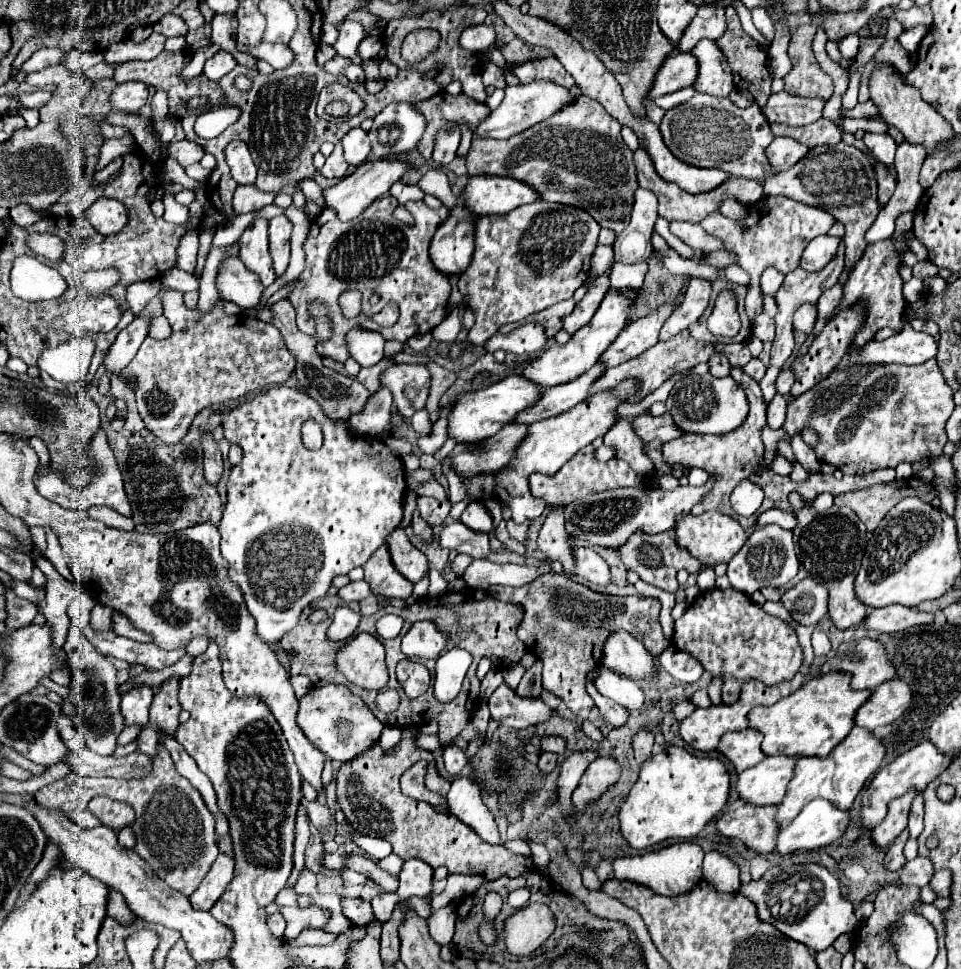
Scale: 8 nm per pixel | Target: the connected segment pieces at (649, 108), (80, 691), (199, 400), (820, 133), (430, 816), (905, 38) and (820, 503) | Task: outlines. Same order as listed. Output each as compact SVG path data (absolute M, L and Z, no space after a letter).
M648 99L645 102L645 108L648 117L654 122L657 126L661 123L661 120L665 114L665 110L658 107L652 100Z
M77 626L69 628L67 640L65 640L65 654L71 670L71 692L61 704L61 712L73 720L73 726L77 734L83 736L89 750L111 756L117 748L117 738L125 728L125 718L121 714L121 694L119 694L119 682L117 682L117 670L115 666L99 654L91 642L83 636L83 632Z
M165 290L165 318L171 324L171 336L165 340L145 340L129 364L129 370L119 378L123 382L127 382L129 376L137 378L135 396L139 416L147 430L151 430L161 442L169 446L175 446L183 440L193 418L209 404L239 400L253 390L265 390L269 386L283 384L295 368L295 356L289 354L281 332L273 324L265 324L251 316L243 318L225 314L223 302L215 302L210 312L203 314L197 308L187 308L181 292Z
M825 118L801 126L801 128L787 128L785 124L771 124L771 130L775 132L775 136L789 136L809 148L815 148L819 144L833 144L841 140L841 132L837 130L837 126Z
M409 728L403 732L401 744L397 744L393 750L383 752L381 746L377 744L373 746L373 750L361 754L361 758L353 762L345 762L337 772L335 780L337 780L337 800L341 804L347 822L359 834L377 836L391 842L393 854L405 860L421 858L429 862L433 868L447 866L449 874L485 874L488 880L495 881L505 874L521 876L523 872L533 869L529 858L513 854L505 846L493 846L483 842L469 826L459 822L453 814L437 812L427 802L419 802L409 796L403 796L399 790L399 778L407 768L411 768L419 760L429 762L427 776L425 776L427 790L447 794L451 780L439 776L431 752L421 750L413 744L413 732Z
M917 25L910 30L904 31L897 40L905 48L905 50L907 50L907 52L915 54L926 33L926 26Z
M821 494L821 496L817 496L809 506L815 508L815 510L819 510L819 512L825 512L833 506L833 496L831 496L831 494Z

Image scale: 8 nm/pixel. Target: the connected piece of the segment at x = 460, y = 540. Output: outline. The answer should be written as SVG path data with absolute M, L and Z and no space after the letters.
M451 522L441 530L439 546L453 548L471 558L485 558L490 551L489 534L473 534L465 524Z

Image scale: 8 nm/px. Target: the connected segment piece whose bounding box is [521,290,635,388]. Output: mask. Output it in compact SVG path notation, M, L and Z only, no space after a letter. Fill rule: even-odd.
M611 290L607 294L607 298L601 302L595 316L589 320L589 324L579 328L565 346L553 344L549 348L545 348L537 358L533 358L529 364L523 366L521 376L537 386L543 386L543 388L559 386L559 384L579 378L599 360L599 354L603 354L607 350L607 346L613 342L613 338L617 338L617 334L627 326L629 312L631 312L633 304L635 304L633 292L625 290L625 298L621 298L621 294L613 294L613 290Z

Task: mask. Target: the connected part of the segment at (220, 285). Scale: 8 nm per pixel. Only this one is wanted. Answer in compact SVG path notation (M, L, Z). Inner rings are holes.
M225 256L217 272L217 292L221 300L237 304L241 310L257 308L265 286L245 268L239 256Z

